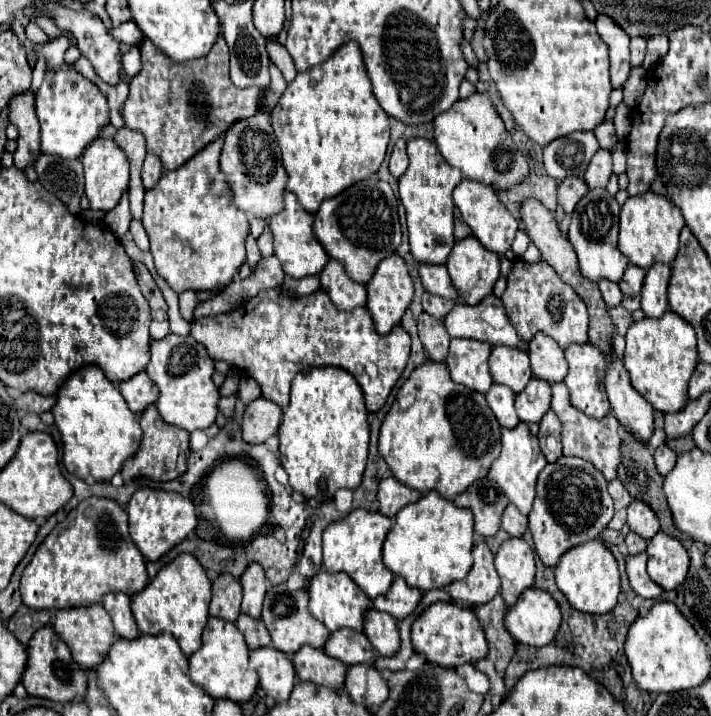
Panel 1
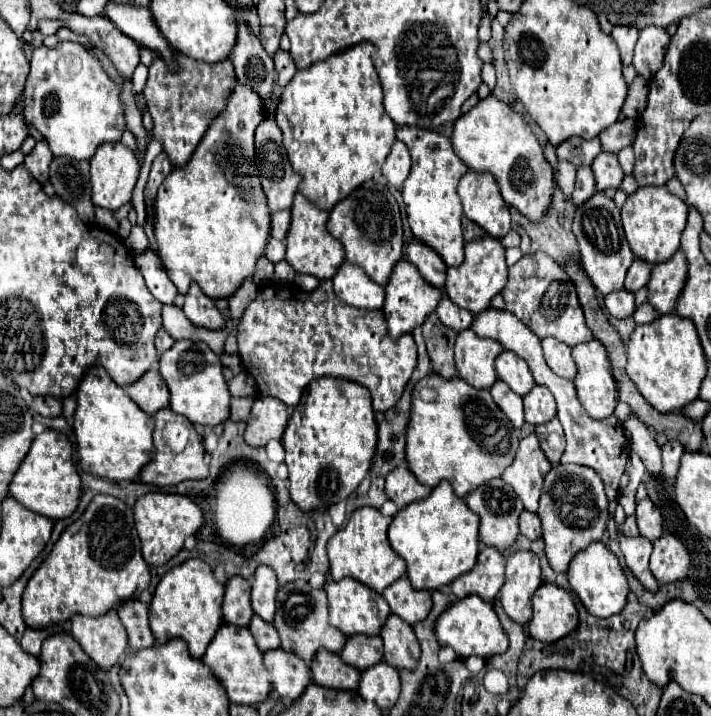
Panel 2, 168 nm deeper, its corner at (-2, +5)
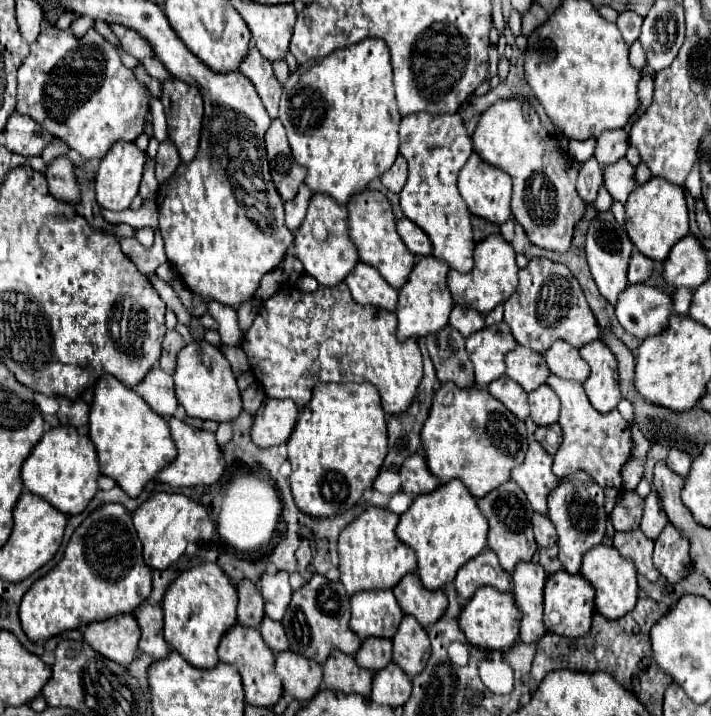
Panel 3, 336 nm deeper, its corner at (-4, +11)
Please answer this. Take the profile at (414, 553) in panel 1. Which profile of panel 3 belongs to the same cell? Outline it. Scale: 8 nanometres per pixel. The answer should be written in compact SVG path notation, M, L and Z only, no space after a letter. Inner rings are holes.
M458 479L440 485L428 495L418 495L396 527L396 535L402 543L412 547L418 557L418 575L428 589L442 589L452 583L458 569L474 559L486 547L488 521L476 505L476 499L468 493L466 485Z

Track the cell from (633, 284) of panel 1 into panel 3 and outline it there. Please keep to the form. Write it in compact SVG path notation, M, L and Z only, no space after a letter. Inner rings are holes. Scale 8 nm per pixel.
M634 249L630 265L628 265L628 281L630 283L644 283L652 275L652 267L654 267L654 261Z

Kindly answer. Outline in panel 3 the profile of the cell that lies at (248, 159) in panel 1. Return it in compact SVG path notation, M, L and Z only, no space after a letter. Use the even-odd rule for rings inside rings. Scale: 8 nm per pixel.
M280 119L272 121L268 133L266 133L266 153L272 167L272 181L284 201L290 201L296 197L298 187L304 183L306 169L300 167L292 153L290 145L286 141L286 131Z

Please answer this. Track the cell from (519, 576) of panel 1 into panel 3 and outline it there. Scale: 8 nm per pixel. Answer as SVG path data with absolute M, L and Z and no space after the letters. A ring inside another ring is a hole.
M520 563L512 575L512 593L516 605L522 611L520 621L520 641L536 643L548 631L544 627L544 579L546 573L538 563Z

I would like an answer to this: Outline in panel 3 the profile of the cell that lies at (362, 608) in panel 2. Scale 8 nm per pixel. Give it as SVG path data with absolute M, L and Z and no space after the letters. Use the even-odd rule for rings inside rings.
M362 591L352 595L350 629L364 641L368 637L392 639L404 613L392 591Z

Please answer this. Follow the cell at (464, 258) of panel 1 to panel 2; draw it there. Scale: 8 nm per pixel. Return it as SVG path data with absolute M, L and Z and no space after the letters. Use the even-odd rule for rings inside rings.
M486 235L482 239L470 241L464 245L464 263L458 267L448 267L448 277L446 277L446 295L450 299L454 299L454 303L458 303L460 307L472 311L474 315L478 311L484 311L492 297L496 293L502 291L502 287L506 285L508 279L508 267L506 267L506 259L504 259L504 245Z

